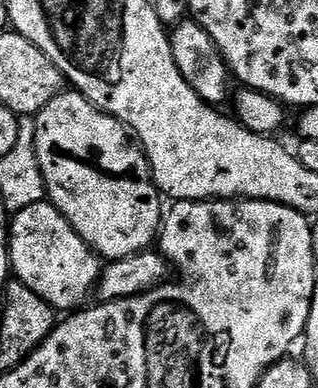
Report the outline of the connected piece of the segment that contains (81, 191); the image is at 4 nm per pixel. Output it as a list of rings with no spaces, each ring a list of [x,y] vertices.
[[[78,92],[57,95],[34,115],[34,119],[37,160],[41,164],[47,198],[65,216],[65,220],[73,224],[77,236],[81,236],[81,240],[85,240],[85,244],[89,244],[106,261],[124,259],[148,249],[156,241],[165,217],[164,199],[151,176],[146,154],[133,141],[127,127],[112,114],[98,110],[84,94]]]

